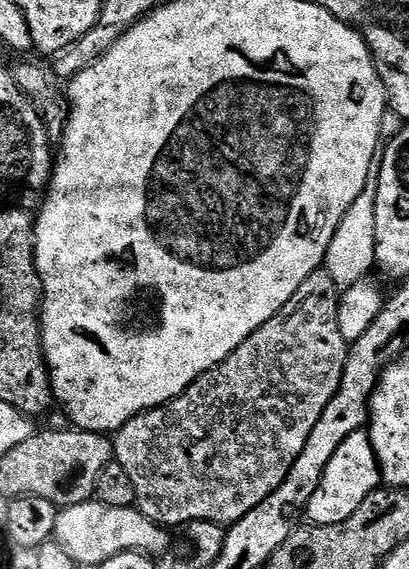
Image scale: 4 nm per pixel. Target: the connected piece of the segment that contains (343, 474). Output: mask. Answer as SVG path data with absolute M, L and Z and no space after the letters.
M359 431L348 435L336 455L324 467L324 479L320 479L320 487L316 487L316 495L308 499L304 517L312 525L331 525L332 523L344 523L348 515L356 512L356 507L372 495L372 491L383 484L382 468L378 466L376 451L370 442L370 434L366 431Z

